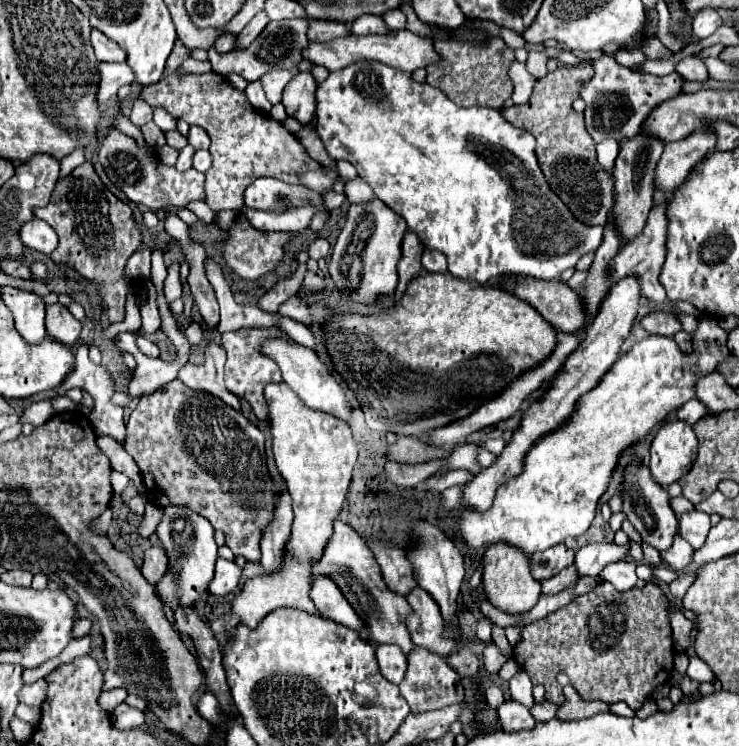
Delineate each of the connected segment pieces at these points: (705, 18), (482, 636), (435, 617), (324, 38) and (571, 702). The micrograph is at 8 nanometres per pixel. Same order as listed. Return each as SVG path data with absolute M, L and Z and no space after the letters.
M702 8L692 18L692 34L696 38L708 38L722 26L722 16L714 8Z
M480 618L478 620L478 626L476 626L476 636L478 636L478 640L482 640L482 642L490 642L492 638L490 638L490 634L492 634L492 622L490 622L490 618Z
M414 588L406 598L410 604L406 628L412 642L418 646L426 646L430 652L436 652L440 656L452 654L456 642L446 642L442 638L442 616L438 604L430 598L430 594L422 588Z
M310 22L310 42L328 42L348 36L350 30L346 24L334 22Z
M564 686L564 694L566 694L566 702L564 706L558 708L558 718L560 720L584 720L584 718L592 718L600 712L608 712L608 704L604 702L584 702L576 690L572 686Z

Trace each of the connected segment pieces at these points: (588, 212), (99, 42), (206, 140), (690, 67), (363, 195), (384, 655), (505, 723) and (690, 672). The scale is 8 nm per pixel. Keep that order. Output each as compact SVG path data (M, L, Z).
M591 65L560 66L554 72L548 72L544 78L536 80L534 92L526 104L502 108L502 116L516 128L528 130L536 138L536 158L540 164L540 170L544 172L550 188L560 196L560 200L574 212L574 216L586 224L606 224L614 206L614 176L606 172L598 158L596 158L596 144L586 132L584 114L578 114L572 108L572 102L580 98L580 88L590 82L594 76L594 69Z
M92 30L90 42L100 62L124 62L126 60L126 54L122 54L120 46L114 40L106 38L100 30Z
M190 126L190 132L188 132L188 144L190 144L192 148L208 150L208 146L210 146L210 136L208 136L206 130L202 130L200 126Z
M686 56L678 62L676 66L678 74L682 74L686 80L706 80L708 78L708 70L704 66L702 60L698 60L696 56Z
M360 176L346 182L346 196L350 202L366 202L368 198L374 198L374 192L366 182L362 182Z
M396 644L376 646L376 660L380 672L394 684L400 684L406 676L406 654Z
M504 702L498 708L498 716L500 716L502 730L526 730L536 724L528 708L518 702Z
M698 656L689 658L689 665L686 671L686 675L698 682L709 681L714 683L714 674L708 668L706 662L702 662Z

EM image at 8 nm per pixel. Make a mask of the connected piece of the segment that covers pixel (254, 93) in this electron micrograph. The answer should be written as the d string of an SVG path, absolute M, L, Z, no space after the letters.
M260 80L250 82L250 84L246 86L246 96L250 98L250 104L252 104L256 110L260 110L263 113L268 113L272 108L272 104L266 98L264 90L262 90Z

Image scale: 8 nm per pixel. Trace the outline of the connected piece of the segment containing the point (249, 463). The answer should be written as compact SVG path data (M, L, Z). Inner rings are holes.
M172 380L156 392L140 398L126 424L124 448L136 460L144 482L150 488L150 496L164 492L168 496L166 504L186 504L192 510L198 510L198 514L208 518L216 530L224 532L226 546L236 556L244 556L248 562L260 562L260 540L264 528L274 518L278 492L274 490L274 482L266 466L264 434L256 424L224 404L220 398L202 390L192 390L180 380Z

